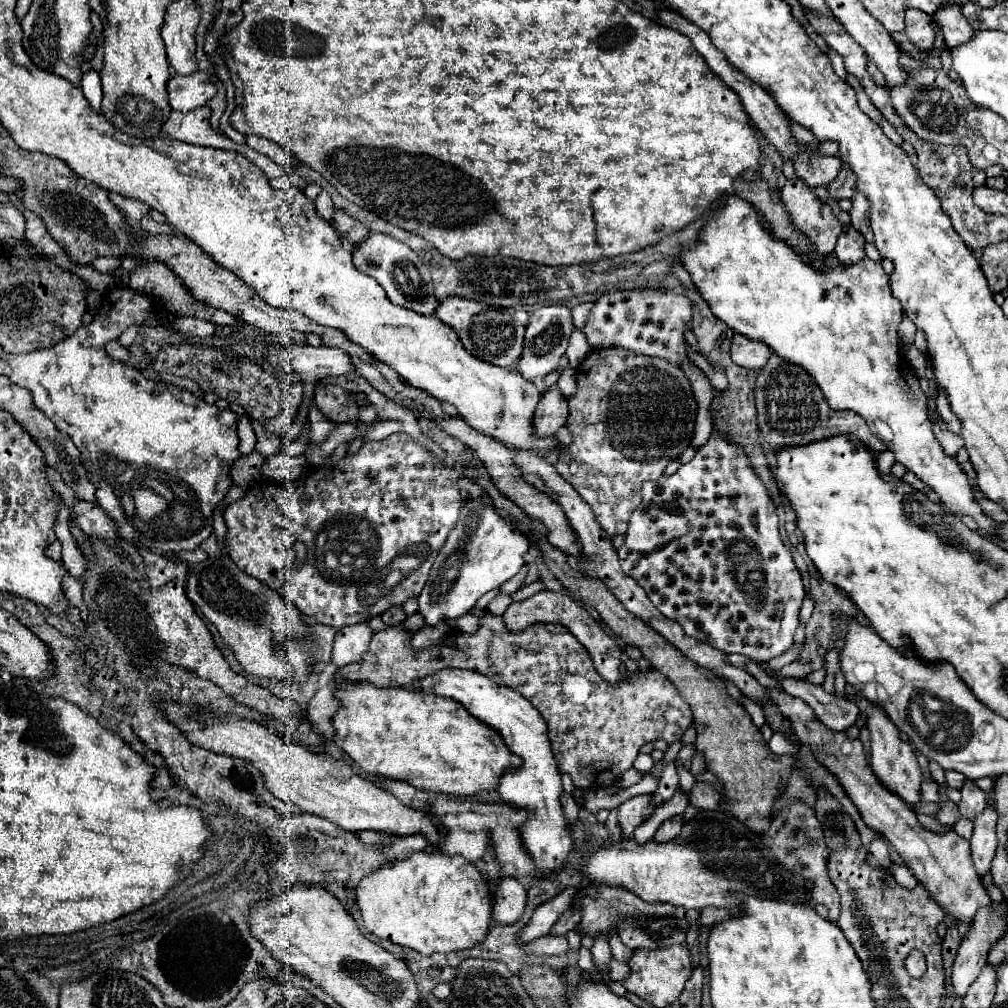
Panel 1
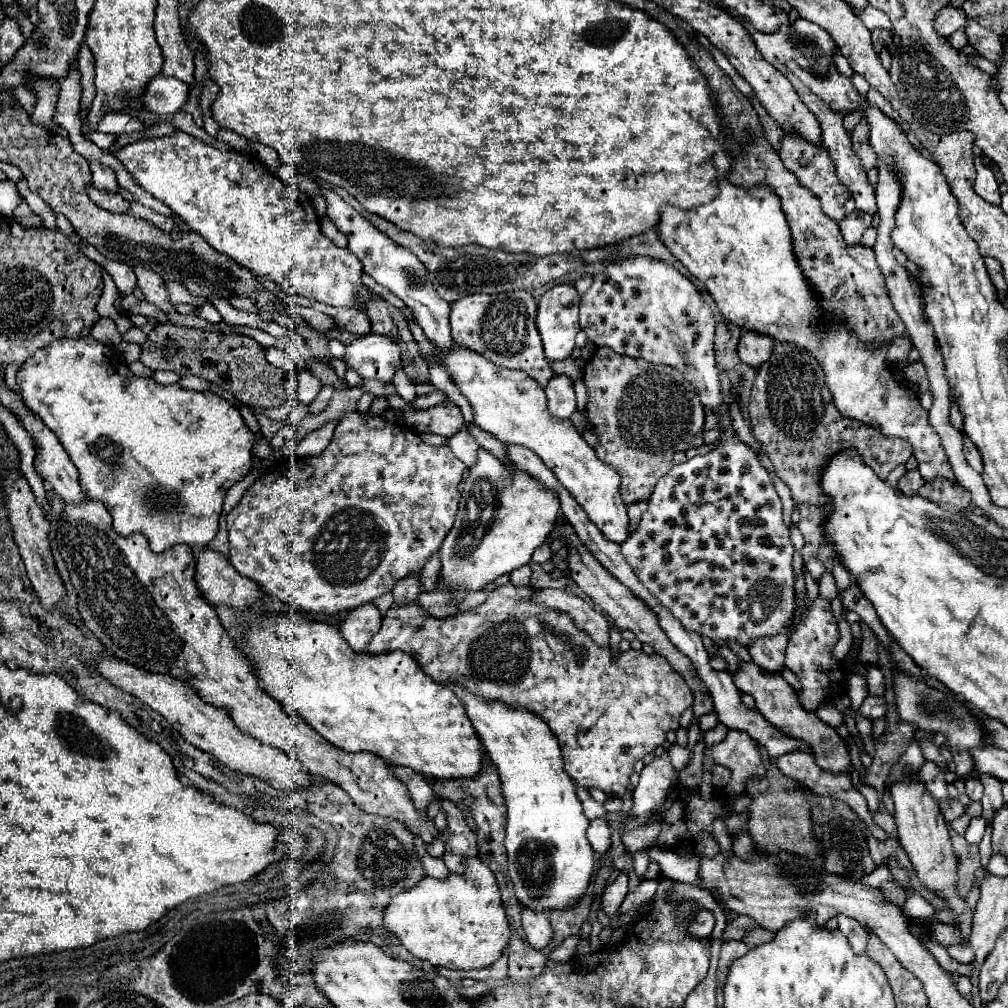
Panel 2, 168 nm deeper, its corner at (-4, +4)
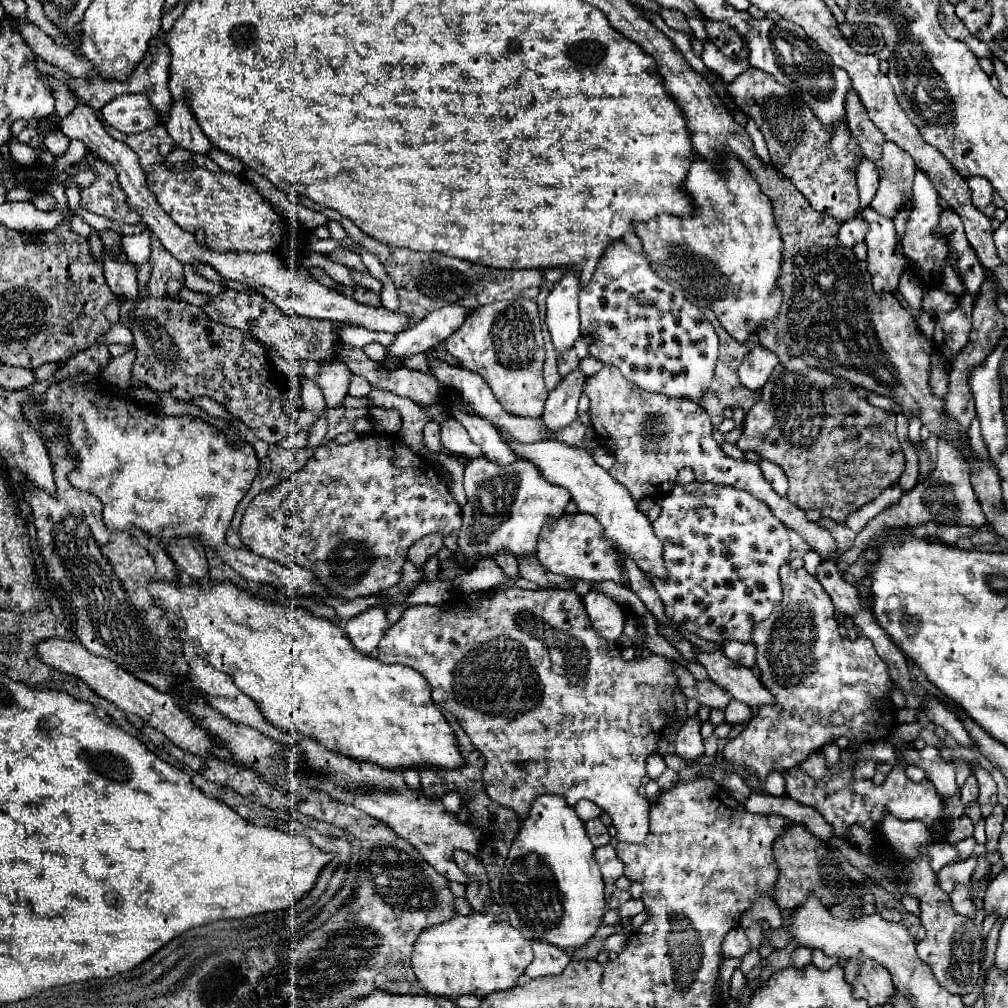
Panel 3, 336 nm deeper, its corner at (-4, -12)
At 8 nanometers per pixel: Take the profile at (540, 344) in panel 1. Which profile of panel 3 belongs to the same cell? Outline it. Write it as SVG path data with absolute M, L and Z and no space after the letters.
M568 270L562 280L558 280L546 298L546 324L558 354L574 346L580 336L578 318L578 294L580 280L574 270Z

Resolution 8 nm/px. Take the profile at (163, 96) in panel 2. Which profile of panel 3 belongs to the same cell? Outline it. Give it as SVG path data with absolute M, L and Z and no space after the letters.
M136 94L116 96L100 110L100 116L106 124L124 134L138 134L156 126L156 112L152 112L148 98Z

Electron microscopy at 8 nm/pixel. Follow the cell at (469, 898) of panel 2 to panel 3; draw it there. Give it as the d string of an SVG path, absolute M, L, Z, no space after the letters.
M488 902L492 912L472 916L456 916L448 924L436 924L428 932L420 934L416 942L416 956L412 958L412 970L424 988L432 996L476 996L484 998L492 992L504 992L516 986L526 966L532 962L532 944L516 928L510 926L508 914L496 902Z

